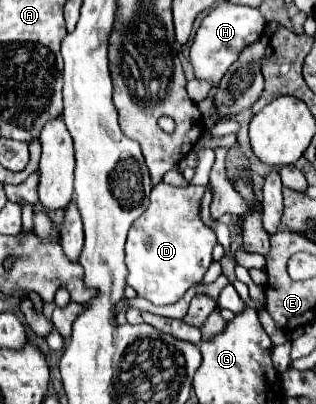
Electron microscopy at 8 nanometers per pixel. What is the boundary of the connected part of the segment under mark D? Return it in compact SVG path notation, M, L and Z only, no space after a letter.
M167 183L155 185L147 211L129 231L125 245L125 263L129 269L127 285L153 305L177 303L189 287L203 281L209 265L213 263L211 251L217 237L199 219L199 203L205 190L204 186L191 184L186 187L173 187Z

